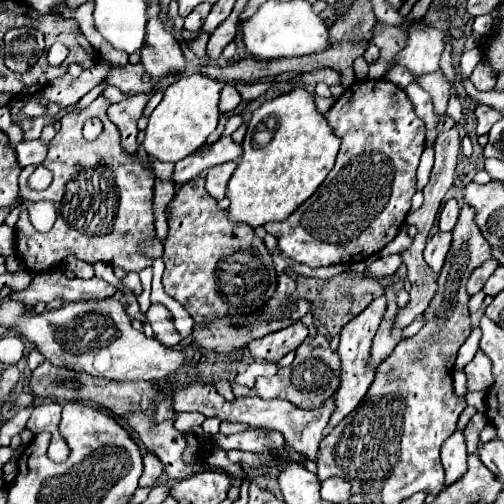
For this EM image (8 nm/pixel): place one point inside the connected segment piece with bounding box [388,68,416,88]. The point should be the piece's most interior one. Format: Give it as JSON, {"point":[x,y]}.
{"point":[399,77]}

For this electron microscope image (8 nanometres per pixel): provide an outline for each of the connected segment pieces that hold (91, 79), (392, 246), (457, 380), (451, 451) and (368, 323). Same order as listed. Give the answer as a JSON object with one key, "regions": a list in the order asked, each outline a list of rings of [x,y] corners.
{"regions":[[[[100,58],[96,66],[92,66],[90,70],[84,70],[78,78],[70,78],[68,74],[48,82],[44,86],[44,94],[48,98],[48,102],[58,104],[60,108],[68,108],[72,104],[76,104],[86,92],[90,92],[102,78],[104,72],[108,70],[108,62]]],[[[402,224],[396,238],[386,248],[382,248],[380,254],[402,254],[410,244],[412,244],[412,238],[408,236],[408,224]]],[[[455,370],[452,374],[454,392],[458,396],[464,397],[467,394],[466,375],[463,370]]],[[[456,430],[442,444],[442,466],[446,472],[446,484],[452,484],[466,472],[466,440],[462,430]]],[[[380,296],[380,298],[376,298],[372,304],[368,304],[358,316],[354,316],[348,324],[344,324],[340,332],[340,342],[338,344],[337,353],[340,360],[342,360],[342,366],[344,366],[344,382],[340,384],[340,388],[338,388],[338,392],[336,392],[336,396],[334,396],[336,408],[334,408],[334,412],[332,412],[332,416],[330,416],[330,422],[328,422],[328,426],[326,426],[326,434],[328,434],[332,428],[336,428],[336,424],[342,422],[342,420],[356,408],[356,404],[360,404],[360,400],[366,396],[370,384],[374,382],[374,374],[376,374],[376,372],[374,372],[374,368],[370,368],[368,360],[370,360],[372,338],[374,338],[374,334],[376,334],[376,330],[378,330],[378,324],[380,324],[380,320],[382,320],[384,308],[386,308],[386,298]]]]}

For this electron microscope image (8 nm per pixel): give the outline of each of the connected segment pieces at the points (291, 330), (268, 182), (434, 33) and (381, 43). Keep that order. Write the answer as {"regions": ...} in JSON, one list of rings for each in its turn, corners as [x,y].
{"regions":[[[[296,322],[294,326],[288,326],[280,332],[272,332],[260,340],[254,340],[252,344],[248,344],[248,350],[252,354],[254,360],[262,362],[262,360],[278,360],[284,354],[296,350],[304,338],[308,336],[308,328],[304,322]]],[[[296,86],[254,110],[242,148],[244,154],[228,182],[228,214],[230,220],[256,228],[288,218],[288,214],[316,192],[336,162],[340,138],[324,114],[316,110],[312,92]]],[[[414,20],[408,28],[408,38],[404,48],[398,52],[396,64],[410,70],[412,76],[420,78],[424,74],[438,72],[438,60],[444,50],[444,34],[432,28],[426,20]]],[[[376,22],[372,28],[372,42],[380,48],[380,58],[370,66],[368,78],[382,78],[388,64],[394,64],[396,52],[400,50],[400,44],[404,44],[406,30],[398,30],[396,26],[388,26],[384,22]]]]}

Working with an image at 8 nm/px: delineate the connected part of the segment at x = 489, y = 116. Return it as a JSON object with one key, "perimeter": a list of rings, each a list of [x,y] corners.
{"perimeter":[[[478,104],[476,108],[476,118],[478,118],[478,128],[476,128],[476,134],[488,134],[488,130],[492,128],[492,124],[496,120],[502,118],[502,114],[490,106],[484,106],[484,104]]]}

